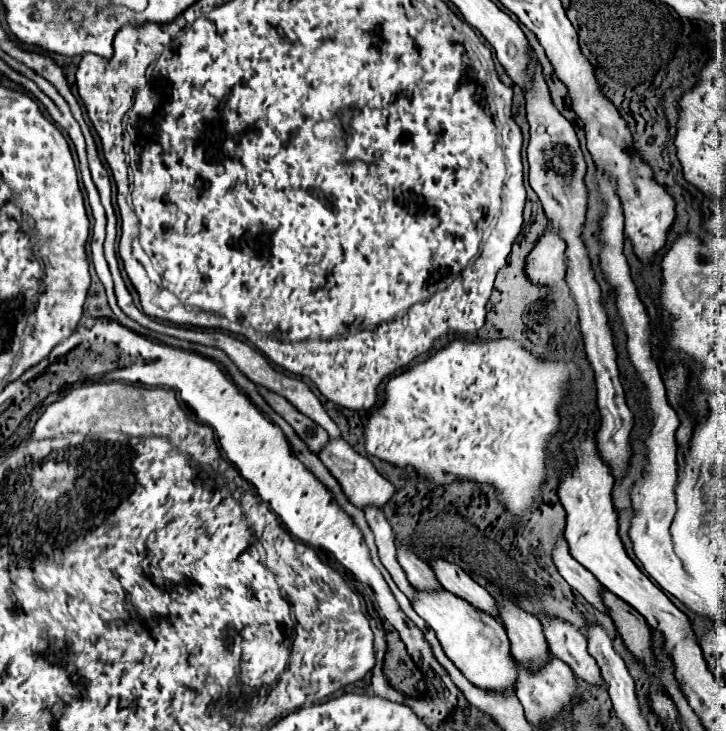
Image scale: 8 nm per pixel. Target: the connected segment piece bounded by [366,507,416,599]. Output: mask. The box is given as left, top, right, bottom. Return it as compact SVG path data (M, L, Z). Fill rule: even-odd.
M368 507L366 509L366 521L368 521L368 525L370 525L370 529L376 537L376 547L378 547L378 553L380 553L380 561L386 565L386 569L390 571L390 575L394 577L394 581L402 589L402 593L408 599L416 599L416 589L410 585L410 581L406 577L406 571L400 567L400 563L396 559L394 533L392 533L392 527L386 521L384 513L380 509Z

